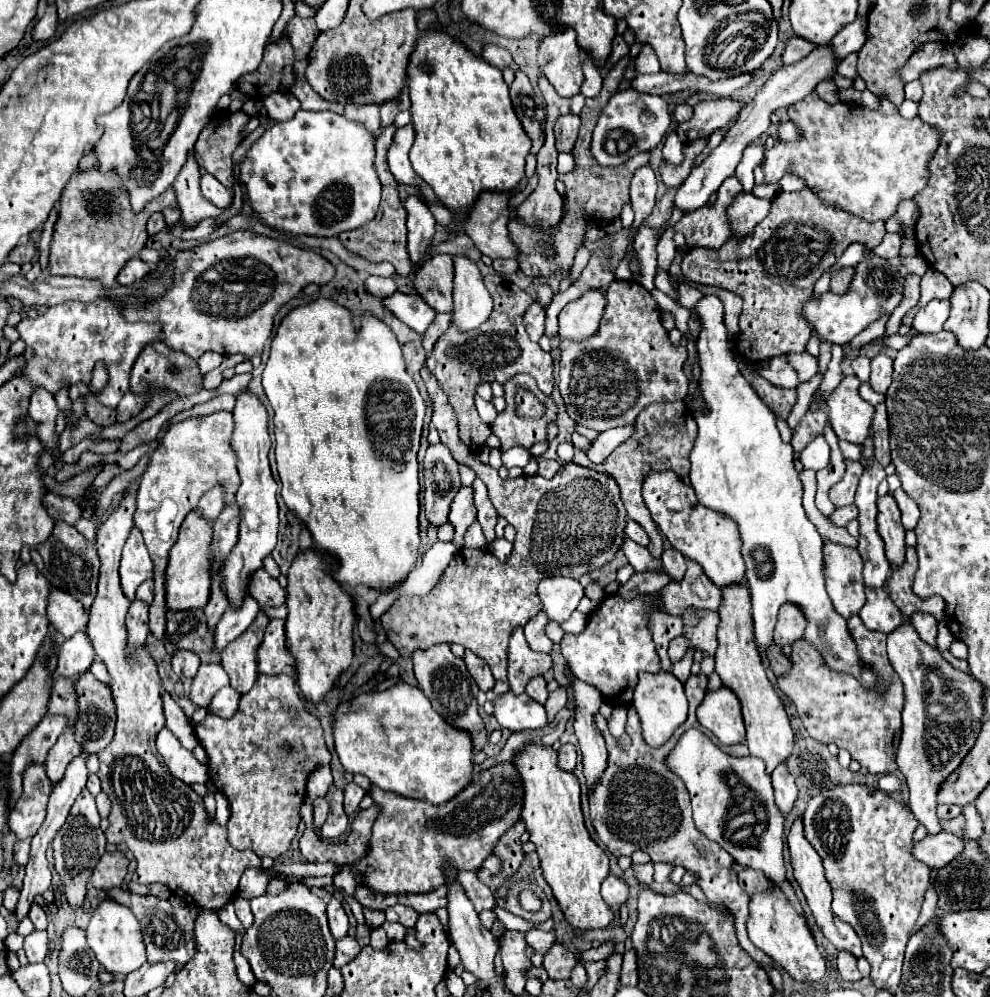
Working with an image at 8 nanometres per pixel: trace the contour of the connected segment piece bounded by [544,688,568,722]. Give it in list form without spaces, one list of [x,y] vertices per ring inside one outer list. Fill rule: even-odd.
[[[558,688],[556,692],[550,692],[550,696],[548,696],[548,700],[546,700],[546,712],[548,712],[548,720],[552,722],[554,720],[554,716],[556,716],[556,712],[558,710],[562,710],[564,706],[566,706],[566,700],[568,700],[568,694],[566,694],[566,690],[564,688]]]

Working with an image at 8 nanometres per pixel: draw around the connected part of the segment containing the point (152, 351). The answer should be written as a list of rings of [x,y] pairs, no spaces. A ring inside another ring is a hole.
[[[154,340],[148,346],[144,346],[140,356],[136,358],[136,362],[132,366],[130,388],[132,388],[132,392],[138,392],[138,394],[152,392],[154,388],[160,388],[160,390],[168,388],[168,390],[176,390],[180,396],[190,396],[190,394],[196,394],[202,390],[202,374],[198,370],[196,360],[188,358],[186,354],[168,350],[168,346],[164,346],[162,340]]]

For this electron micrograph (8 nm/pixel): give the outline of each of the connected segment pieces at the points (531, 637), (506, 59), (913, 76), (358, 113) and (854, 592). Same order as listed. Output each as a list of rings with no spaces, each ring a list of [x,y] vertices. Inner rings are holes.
[[[540,612],[536,618],[532,618],[526,626],[526,640],[532,646],[534,652],[550,652],[552,650],[552,642],[550,638],[544,634],[544,626],[548,624],[548,616],[544,612]]]
[[[484,44],[484,46],[482,46],[482,58],[484,58],[488,64],[498,66],[500,70],[502,70],[502,68],[512,68],[514,72],[518,70],[518,66],[512,62],[512,56],[510,56],[508,50],[502,48],[502,46]]]
[[[928,42],[920,50],[916,50],[916,54],[908,60],[908,66],[904,66],[904,70],[900,70],[900,74],[906,82],[910,82],[910,80],[918,80],[920,74],[934,70],[934,68],[962,70],[962,66],[956,62],[954,52],[948,44]]]
[[[348,104],[344,110],[344,116],[348,120],[364,124],[372,134],[380,126],[380,108],[378,106],[352,106],[352,104]]]
[[[834,542],[824,544],[826,590],[838,614],[852,618],[866,602],[862,580],[862,558],[856,548],[846,548]]]

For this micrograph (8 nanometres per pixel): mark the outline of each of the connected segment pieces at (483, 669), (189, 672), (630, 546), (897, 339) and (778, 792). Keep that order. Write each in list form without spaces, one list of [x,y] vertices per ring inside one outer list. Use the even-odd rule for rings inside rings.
[[[466,650],[464,660],[468,662],[468,670],[470,670],[472,678],[476,680],[476,684],[480,686],[480,690],[484,690],[484,692],[486,692],[486,690],[492,690],[494,684],[496,684],[496,680],[494,680],[494,676],[492,676],[492,672],[490,672],[490,666],[488,666],[480,656],[472,654],[470,650]]]
[[[180,650],[172,656],[172,670],[180,676],[180,678],[194,678],[196,672],[200,668],[200,658],[192,652]]]
[[[624,538],[624,542],[622,542],[622,552],[626,554],[628,562],[634,566],[636,572],[648,570],[648,566],[656,566],[656,562],[652,562],[652,556],[648,554],[648,548],[632,542],[630,538]]]
[[[912,328],[906,336],[902,336],[902,334],[896,334],[896,336],[890,336],[890,338],[880,338],[880,342],[882,344],[886,344],[886,346],[890,346],[890,348],[894,348],[894,350],[900,350],[900,348],[904,348],[914,336],[918,336],[918,332]]]
[[[778,766],[774,772],[772,772],[772,786],[774,786],[774,802],[776,802],[776,808],[782,812],[782,816],[786,818],[796,802],[796,784],[794,784],[794,778],[792,774],[788,774],[788,768],[786,766]]]

